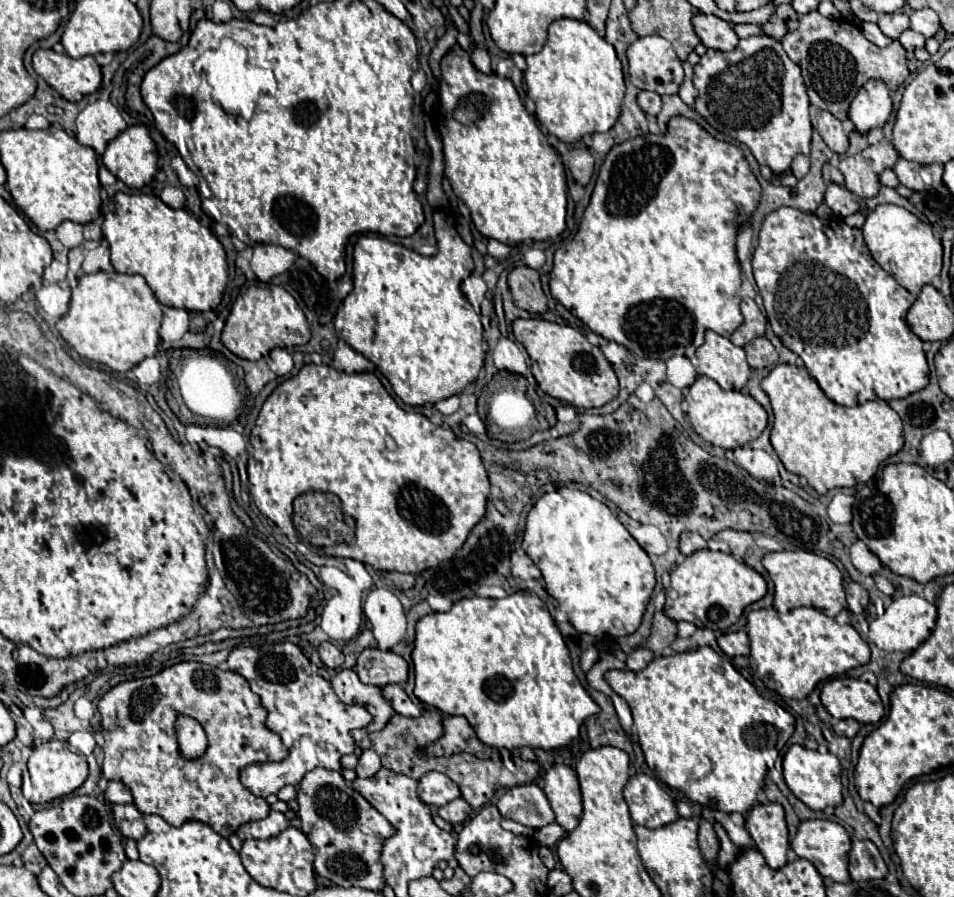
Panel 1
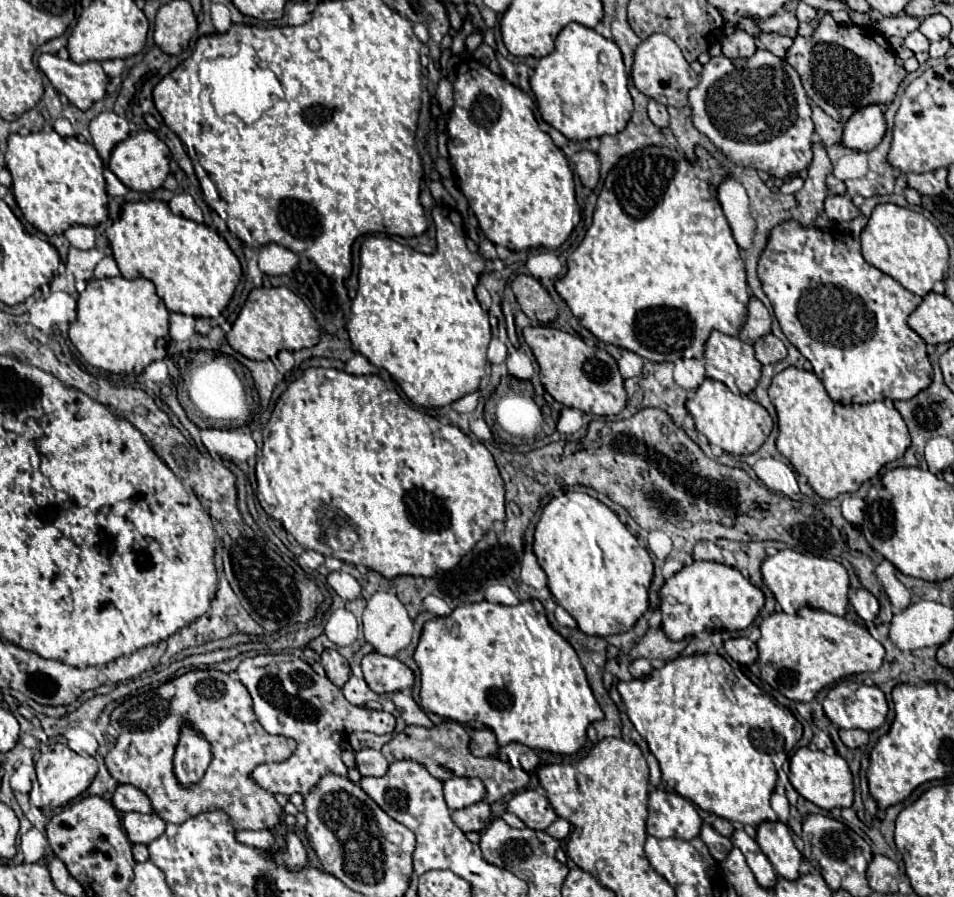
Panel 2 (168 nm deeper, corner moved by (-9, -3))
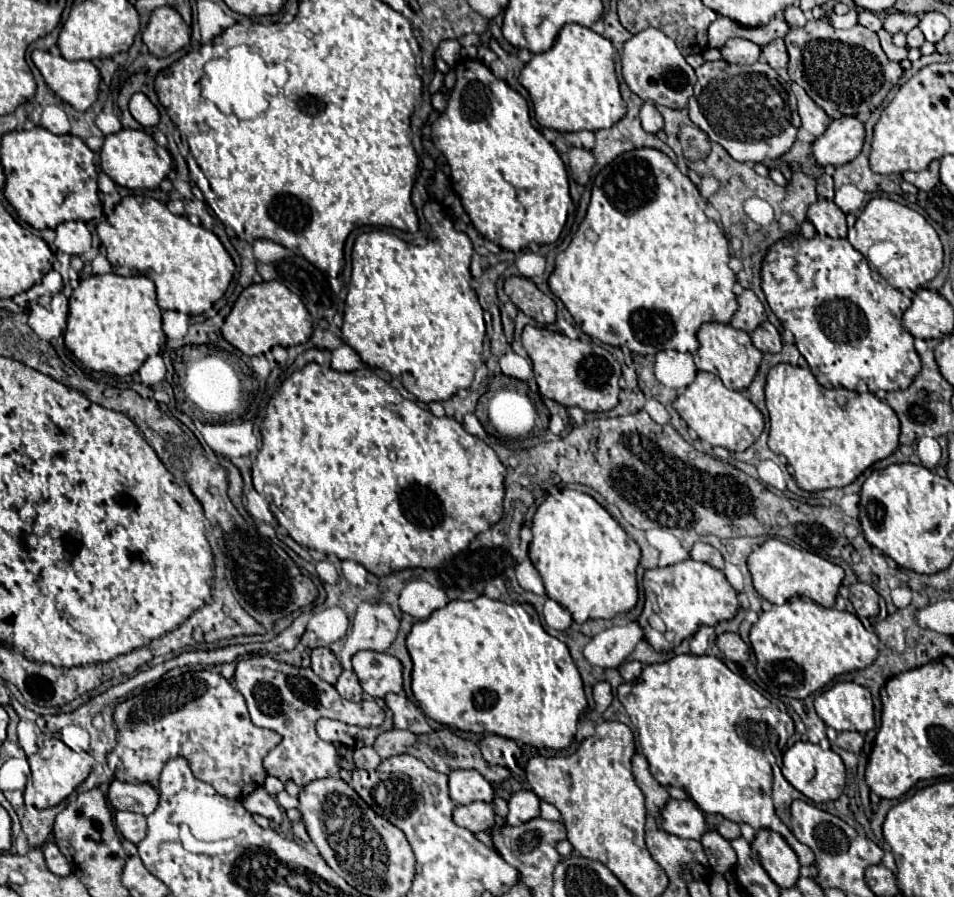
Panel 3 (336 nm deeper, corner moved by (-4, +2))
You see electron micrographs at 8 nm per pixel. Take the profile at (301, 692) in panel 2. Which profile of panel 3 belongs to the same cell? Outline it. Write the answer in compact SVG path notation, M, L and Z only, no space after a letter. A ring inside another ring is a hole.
M257 656L237 662L235 682L237 690L247 700L253 724L259 728L269 728L283 736L281 744L277 744L263 760L265 772L279 778L283 784L293 780L297 786L305 786L317 778L339 776L341 768L335 758L335 746L323 742L315 732L315 724L319 718L325 716L361 728L377 728L385 720L385 710L377 702L345 700L329 682L321 680L311 668L297 668L293 664L273 660L271 656Z

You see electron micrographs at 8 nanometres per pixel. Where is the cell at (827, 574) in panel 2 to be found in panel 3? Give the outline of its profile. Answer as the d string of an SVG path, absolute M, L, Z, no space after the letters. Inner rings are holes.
M769 538L765 544L753 550L747 560L747 566L753 576L755 590L771 604L785 604L793 596L805 596L825 608L833 608L839 586L845 576L841 566L807 550L797 550L777 538Z

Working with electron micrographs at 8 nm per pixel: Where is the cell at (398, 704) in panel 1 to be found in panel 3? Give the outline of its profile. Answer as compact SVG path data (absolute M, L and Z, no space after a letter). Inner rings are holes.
M387 694L385 702L395 714L395 718L393 718L395 728L411 730L415 734L425 734L425 732L431 730L427 720L425 720L425 714L421 712L421 708L417 704L413 704L409 698L399 696L399 694Z

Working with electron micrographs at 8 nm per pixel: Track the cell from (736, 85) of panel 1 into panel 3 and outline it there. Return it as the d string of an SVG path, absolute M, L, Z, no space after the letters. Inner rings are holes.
M725 60L715 62L703 62L695 70L697 82L695 82L695 94L689 98L689 118L695 126L699 126L713 142L721 144L729 156L737 162L765 162L781 158L797 140L797 130L801 126L801 118L797 112L797 98L793 92L787 92L781 84L781 78L777 70L769 66L767 60L757 60L755 64L743 66L735 64L735 72L731 70L731 64Z

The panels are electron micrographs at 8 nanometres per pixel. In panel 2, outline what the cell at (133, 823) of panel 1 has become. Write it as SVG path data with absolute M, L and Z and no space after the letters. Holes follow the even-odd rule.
M124 813L122 825L132 843L144 843L144 845L158 839L166 827L166 823L158 815L146 815L146 813Z

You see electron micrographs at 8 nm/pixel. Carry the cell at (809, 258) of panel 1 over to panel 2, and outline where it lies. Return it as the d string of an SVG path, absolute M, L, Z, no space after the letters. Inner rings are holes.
M794 221L772 229L766 249L758 261L758 277L768 295L774 315L786 339L812 363L814 373L824 383L832 401L872 403L884 399L912 399L932 383L932 365L926 343L908 327L908 315L920 305L920 297L906 291L890 275L866 263L860 243L838 229L822 231L802 227Z

